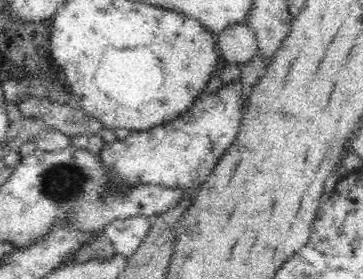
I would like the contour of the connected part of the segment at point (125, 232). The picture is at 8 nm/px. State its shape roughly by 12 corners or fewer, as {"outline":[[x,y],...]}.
{"outline":[[145,216],[108,223],[102,234],[128,259],[142,246]]}

